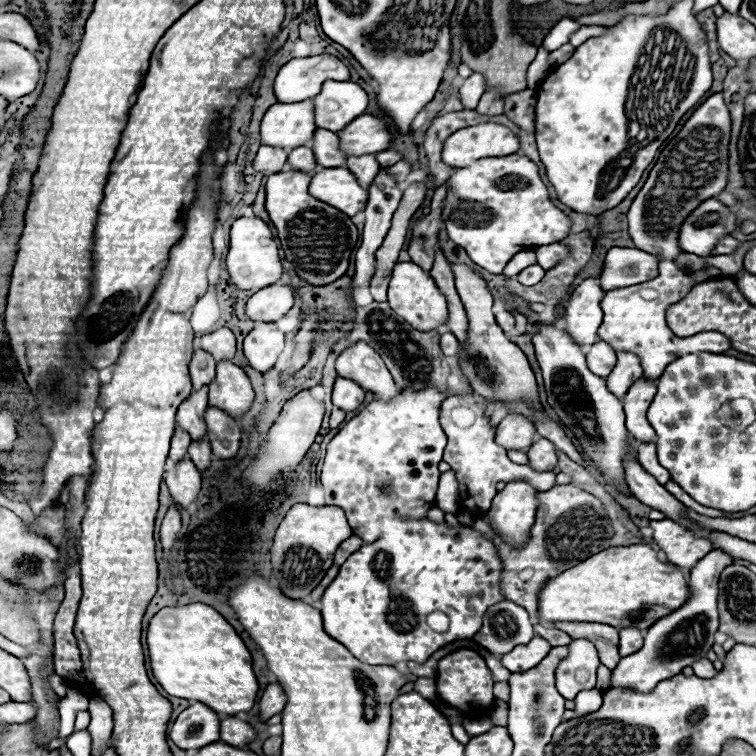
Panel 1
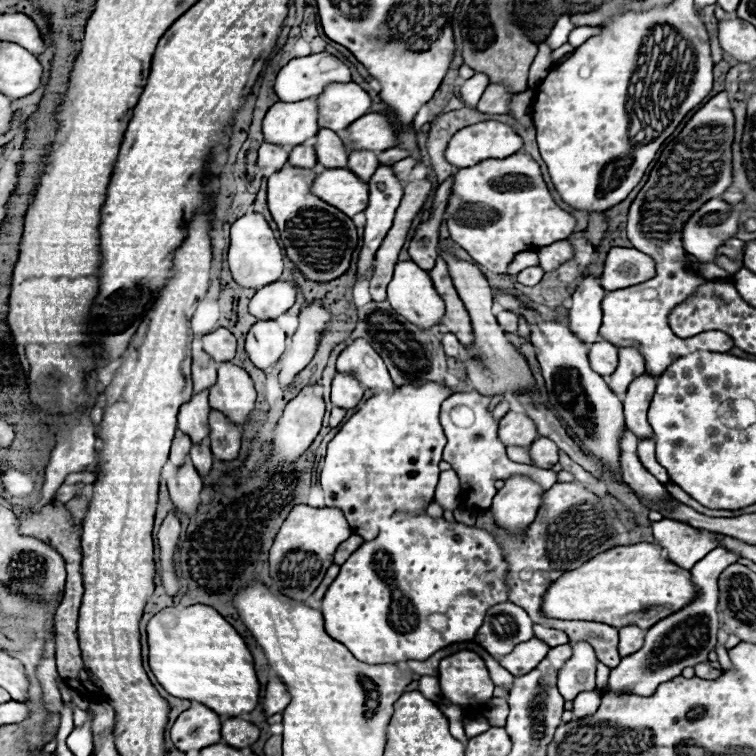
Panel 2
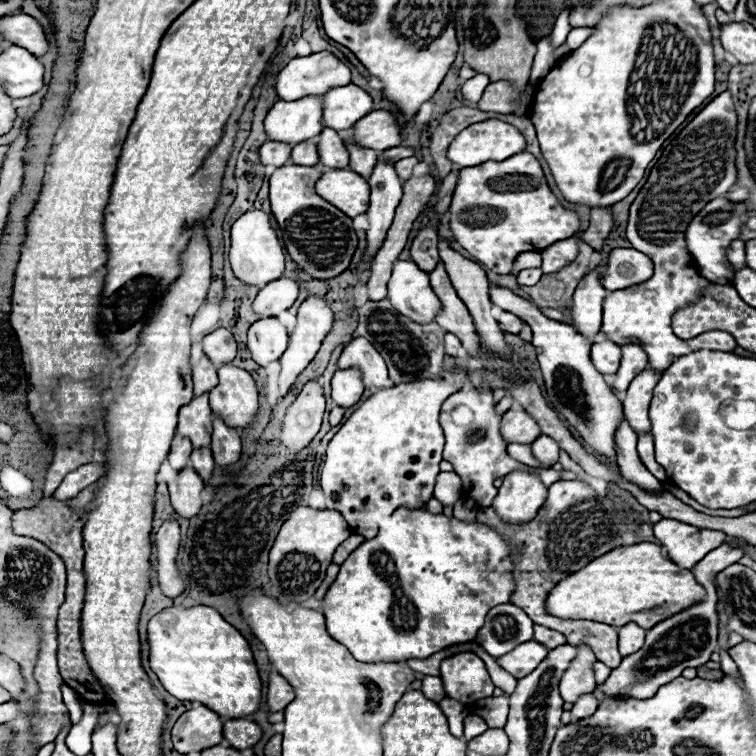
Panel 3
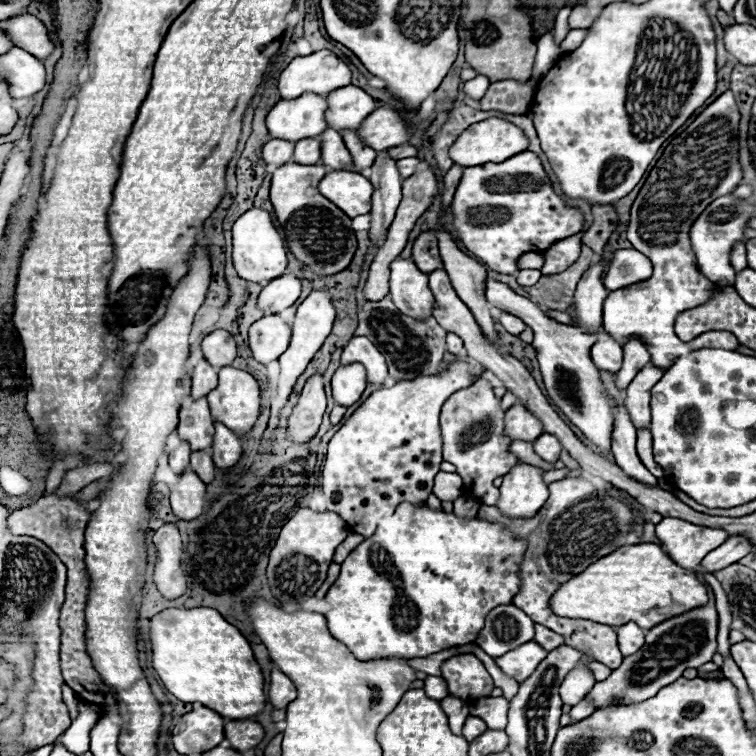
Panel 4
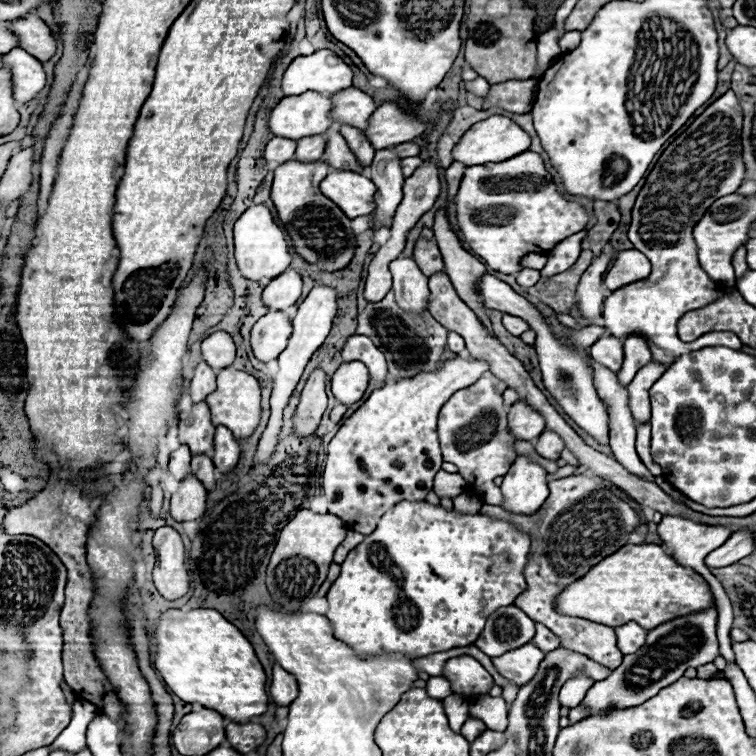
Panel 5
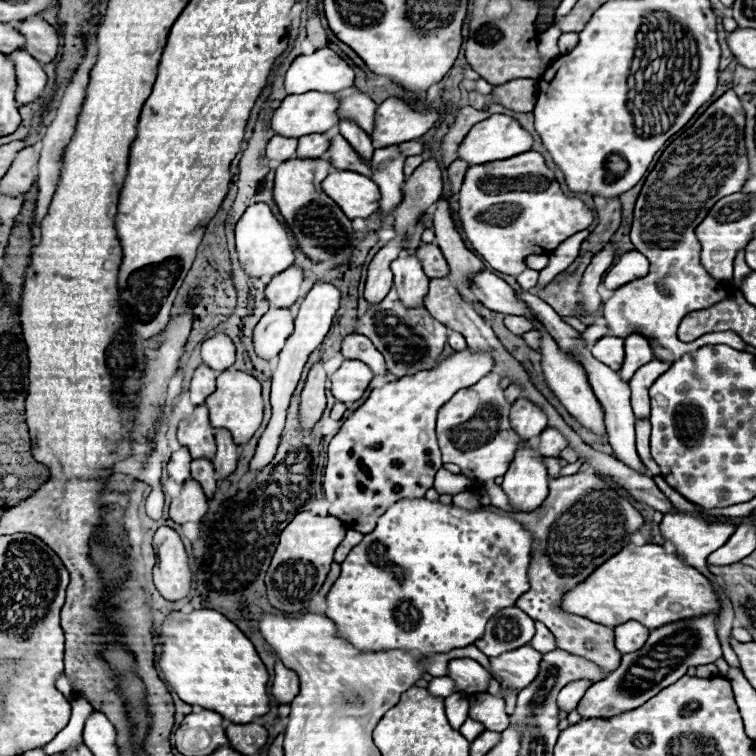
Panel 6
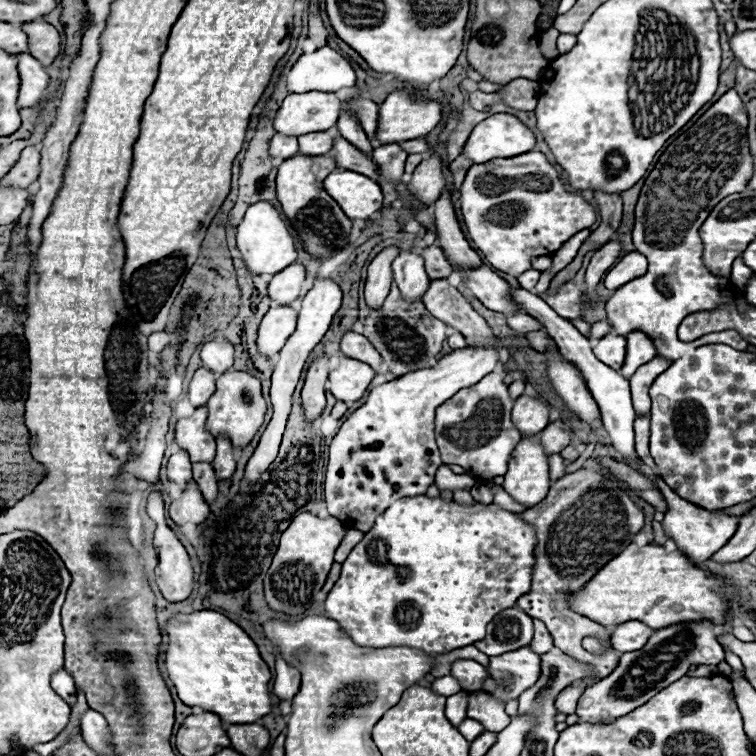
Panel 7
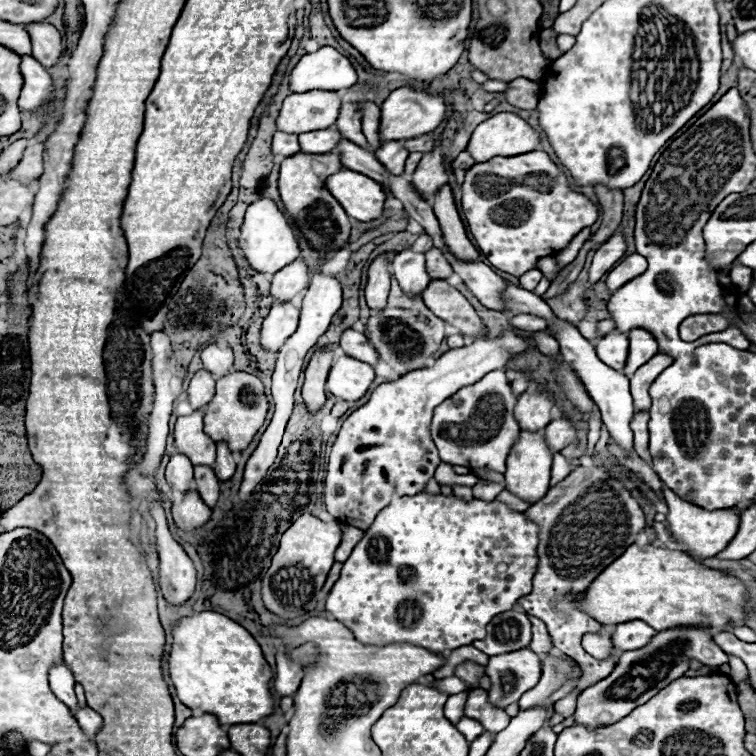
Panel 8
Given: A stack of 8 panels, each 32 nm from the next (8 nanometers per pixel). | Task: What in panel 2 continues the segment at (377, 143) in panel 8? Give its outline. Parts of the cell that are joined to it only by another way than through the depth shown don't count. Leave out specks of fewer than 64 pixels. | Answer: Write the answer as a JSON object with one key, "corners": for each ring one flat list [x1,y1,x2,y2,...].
{"corners":[[354,82,330,84,318,96,320,108,320,128,330,128,334,132,346,130,354,120,368,114,372,106,370,96]]}

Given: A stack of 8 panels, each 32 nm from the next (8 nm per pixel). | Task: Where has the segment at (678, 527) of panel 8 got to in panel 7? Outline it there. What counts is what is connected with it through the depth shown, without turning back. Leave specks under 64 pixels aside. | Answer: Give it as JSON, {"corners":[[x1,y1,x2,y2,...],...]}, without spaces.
{"corners":[[658,478,658,486,660,486,660,492,664,494,664,498,668,502,668,512,666,512,664,522,662,522,666,534,678,544,680,552,684,552,694,564,704,568,704,562,708,558,712,558,712,554,716,554,720,548,724,548,724,544,728,544,728,540,734,536,734,532,738,528,738,516,698,508,698,506,694,506,694,504,690,504,686,500,682,500,660,478]]}

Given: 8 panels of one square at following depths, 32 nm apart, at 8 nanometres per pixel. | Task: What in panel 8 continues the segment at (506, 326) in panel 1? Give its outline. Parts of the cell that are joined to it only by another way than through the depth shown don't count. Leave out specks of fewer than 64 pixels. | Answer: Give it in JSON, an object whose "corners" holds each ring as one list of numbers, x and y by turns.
{"corners":[[518,314,518,316,512,316,512,326,520,332,540,332,540,330,546,330,546,320,540,318,540,316,534,316,534,314]]}

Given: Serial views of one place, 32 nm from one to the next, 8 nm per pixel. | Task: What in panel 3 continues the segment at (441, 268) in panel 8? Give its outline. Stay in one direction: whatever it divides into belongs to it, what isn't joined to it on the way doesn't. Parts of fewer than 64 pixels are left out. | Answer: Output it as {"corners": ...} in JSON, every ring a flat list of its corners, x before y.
{"corners":[[426,226,418,232,418,236,412,242,410,254,412,254,412,260,418,264,418,268,424,272,432,272,438,266,440,256,438,256,438,230,436,230,436,226]]}

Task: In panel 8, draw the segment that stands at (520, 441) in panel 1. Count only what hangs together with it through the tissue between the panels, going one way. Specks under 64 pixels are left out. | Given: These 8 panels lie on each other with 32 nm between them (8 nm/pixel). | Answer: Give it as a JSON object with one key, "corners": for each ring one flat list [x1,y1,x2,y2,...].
{"corners":[[546,390,524,392,524,394,520,394,518,404,516,404,516,408,514,408,514,418,518,420,518,424,520,424,520,428,522,428,522,430,536,432,536,430,540,430,540,428,548,426,548,422,552,420,552,416,550,416,552,406,554,406,554,400,552,400,552,396,550,396]]}

